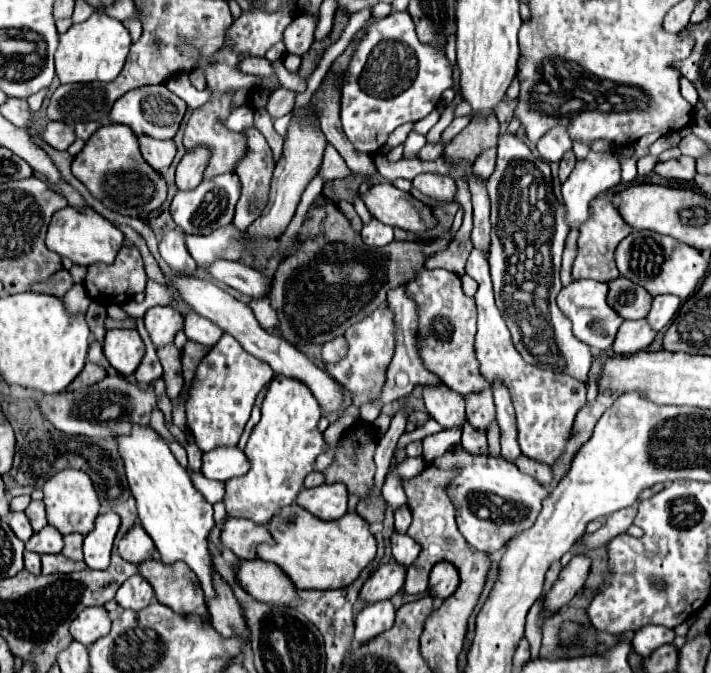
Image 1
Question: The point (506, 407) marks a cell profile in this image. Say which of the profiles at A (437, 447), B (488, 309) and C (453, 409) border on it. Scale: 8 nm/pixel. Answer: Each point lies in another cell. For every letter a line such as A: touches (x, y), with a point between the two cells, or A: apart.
A: apart
B: touches (513, 411)
C: apart

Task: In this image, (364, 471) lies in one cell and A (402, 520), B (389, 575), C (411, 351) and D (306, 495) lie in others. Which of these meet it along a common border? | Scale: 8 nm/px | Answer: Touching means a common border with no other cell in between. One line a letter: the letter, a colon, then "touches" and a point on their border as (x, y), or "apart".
A: apart
B: apart
C: touches (366, 420)
D: touches (340, 482)

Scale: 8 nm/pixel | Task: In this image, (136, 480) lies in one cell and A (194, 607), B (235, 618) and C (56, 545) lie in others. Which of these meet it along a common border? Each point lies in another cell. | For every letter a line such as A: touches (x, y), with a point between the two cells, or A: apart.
A: touches (190, 569)
B: touches (212, 586)
C: apart

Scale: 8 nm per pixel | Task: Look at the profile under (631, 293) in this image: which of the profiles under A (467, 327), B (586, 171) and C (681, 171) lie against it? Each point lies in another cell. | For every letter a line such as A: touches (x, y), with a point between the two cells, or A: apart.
A: apart
B: apart
C: apart

